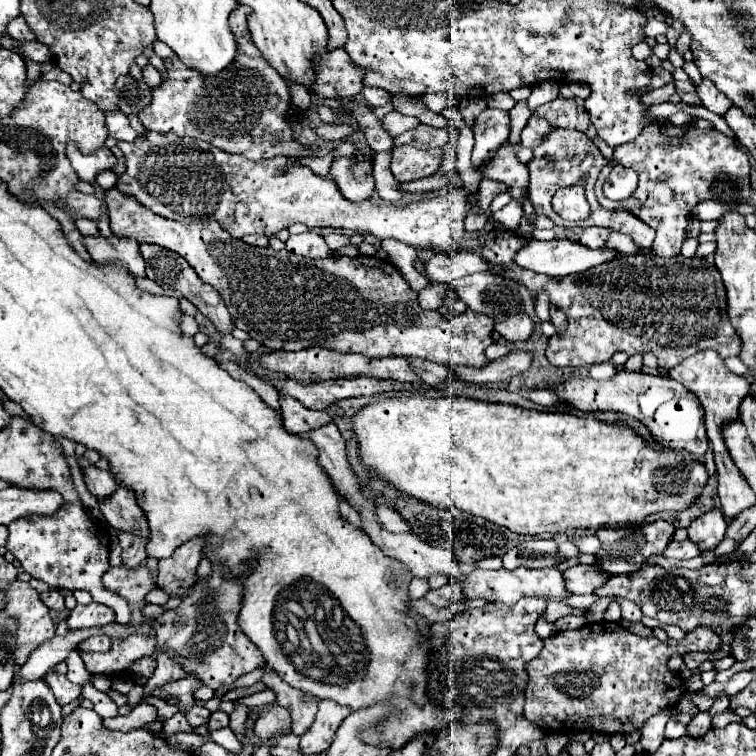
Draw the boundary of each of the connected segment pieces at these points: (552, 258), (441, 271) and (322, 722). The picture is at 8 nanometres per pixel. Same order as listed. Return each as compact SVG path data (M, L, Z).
M532 240L518 250L514 262L526 270L548 274L548 276L568 276L586 272L592 266L612 260L618 252L608 248L590 250L572 240Z
M452 252L452 254L436 254L425 262L425 276L432 282L454 282L456 278L464 278L476 272L503 272L495 268L484 258L472 252Z
M332 700L318 702L318 714L314 724L308 728L308 732L300 738L300 752L302 754L322 754L328 750L328 746L334 740L336 730L340 728L340 722L350 714L348 706L340 706Z

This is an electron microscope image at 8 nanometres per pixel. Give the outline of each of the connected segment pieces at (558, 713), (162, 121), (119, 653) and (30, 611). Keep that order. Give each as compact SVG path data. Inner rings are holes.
M602 622L602 624L586 624L578 630L556 632L542 640L544 646L532 662L528 662L528 686L526 686L526 706L524 716L534 722L544 732L562 732L562 730L590 730L602 734L630 734L642 730L644 722L660 714L662 710L670 710L678 704L684 694L682 678L668 670L668 660L678 652L716 652L722 642L720 634L714 630L706 630L706 626L698 626L696 630L686 632L684 640L668 638L668 642L660 642L658 638L642 638L618 622Z
M238 6L230 14L230 26L238 42L236 64L228 66L212 78L224 78L224 92L216 82L208 82L206 74L184 66L176 56L164 60L166 80L152 88L150 104L138 114L146 130L154 132L174 132L178 136L190 136L206 140L212 146L228 152L240 154L250 160L262 158L312 158L316 156L310 148L298 144L292 138L292 126L286 118L290 108L288 84L272 66L262 58L260 50L254 46L248 30L248 6Z
M134 636L126 640L114 640L112 650L108 652L80 652L84 666L90 674L108 674L108 676L124 676L130 672L130 664L154 652L156 638Z
M12 582L6 588L6 598L8 604L4 610L18 620L18 648L14 656L16 664L22 666L32 650L56 634L56 628L48 608L44 608L38 592L28 582Z

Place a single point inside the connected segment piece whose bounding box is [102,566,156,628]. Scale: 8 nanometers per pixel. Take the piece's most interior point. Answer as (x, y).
(133, 585)

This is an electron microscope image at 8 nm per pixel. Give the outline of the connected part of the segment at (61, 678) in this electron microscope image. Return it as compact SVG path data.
M48 670L48 674L44 676L44 682L48 682L50 690L54 692L56 700L60 702L60 706L70 704L72 700L76 700L82 692L82 686L72 684L64 674L58 674L56 670Z

